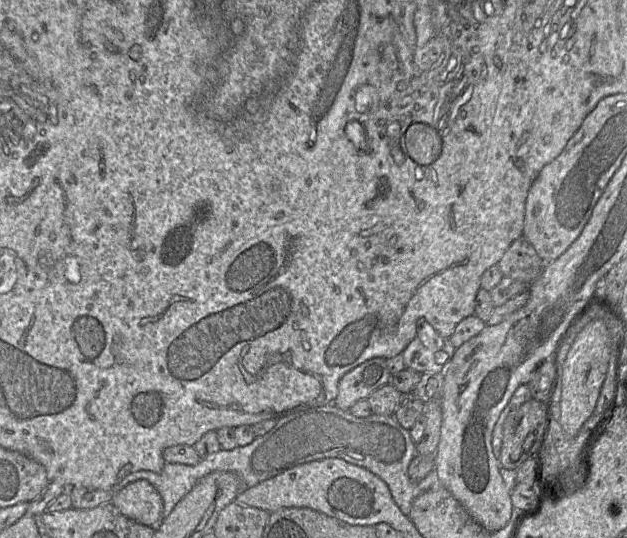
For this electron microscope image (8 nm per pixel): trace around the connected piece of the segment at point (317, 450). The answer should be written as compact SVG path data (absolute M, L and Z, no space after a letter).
M327 404L306 408L282 417L278 419L274 428L265 435L256 437L252 443L237 446L232 450L221 449L201 459L196 465L166 462L159 473L149 470L131 473L114 486L112 491L115 494L134 481L147 480L162 497L163 517L165 518L195 484L211 472L235 473L244 486L250 488L295 466L325 458L340 458L369 470L386 482L400 510L409 516L413 501L419 495L428 490L443 487L435 466L421 482L415 483L410 479L408 468L415 456L416 443L410 435L410 430L402 427L394 415L373 413L368 417L356 417L349 410L340 409L334 404Z

